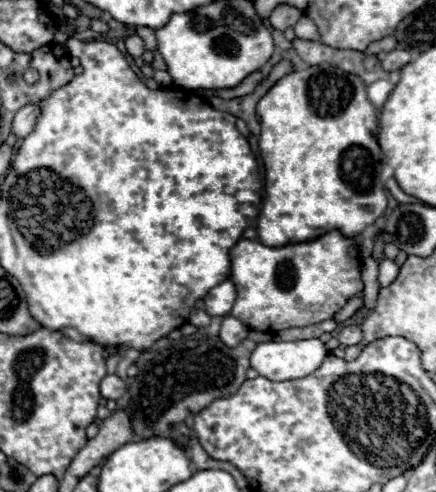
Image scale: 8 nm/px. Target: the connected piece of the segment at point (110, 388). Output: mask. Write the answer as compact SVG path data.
M108 374L104 376L104 380L100 382L100 392L104 398L110 398L110 400L118 400L126 390L126 382L116 376L116 374Z

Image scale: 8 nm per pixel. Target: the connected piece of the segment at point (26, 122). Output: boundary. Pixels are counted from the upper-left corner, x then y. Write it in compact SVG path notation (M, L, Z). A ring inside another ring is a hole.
M28 104L24 108L20 108L14 116L14 126L12 126L12 134L16 134L16 138L26 138L34 126L36 126L36 118L38 118L38 106L36 104Z

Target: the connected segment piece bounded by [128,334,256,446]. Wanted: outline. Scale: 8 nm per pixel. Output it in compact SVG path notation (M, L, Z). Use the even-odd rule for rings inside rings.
M196 334L180 338L164 350L154 352L150 360L140 368L138 376L130 386L128 412L136 436L168 436L180 446L186 446L188 438L174 436L170 424L182 422L190 412L200 412L216 398L232 396L246 380L246 370L250 368L250 354L254 346L256 344L246 338L236 348L228 348L220 338Z

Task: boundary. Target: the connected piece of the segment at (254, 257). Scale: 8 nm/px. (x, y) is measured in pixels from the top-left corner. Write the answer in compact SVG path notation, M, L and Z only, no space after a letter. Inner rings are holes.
M328 232L318 240L282 248L240 238L232 246L230 280L236 284L238 298L230 314L248 328L268 334L330 320L348 298L364 288L356 244L356 238L344 238L340 232Z

